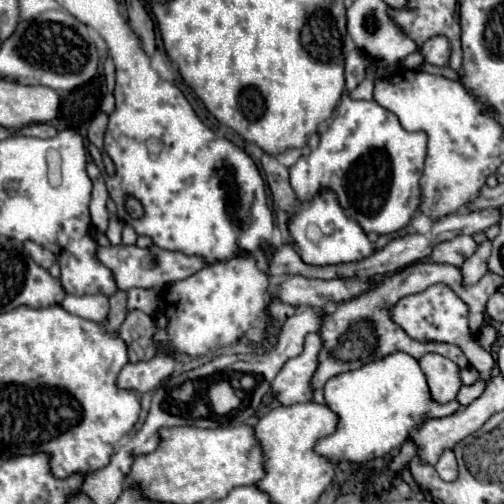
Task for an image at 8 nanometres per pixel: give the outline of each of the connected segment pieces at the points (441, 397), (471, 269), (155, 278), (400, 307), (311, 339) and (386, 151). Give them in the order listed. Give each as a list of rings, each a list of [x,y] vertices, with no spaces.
[[[426,354],[420,358],[420,366],[428,378],[428,386],[436,402],[450,402],[456,398],[462,388],[458,364],[440,354]]]
[[[484,240],[482,244],[478,244],[476,252],[462,264],[462,274],[464,274],[464,284],[476,284],[486,272],[488,272],[488,256],[492,250],[492,242]]]
[[[108,246],[98,248],[96,258],[112,270],[118,290],[130,290],[130,288],[160,288],[178,280],[184,280],[198,270],[206,266],[206,260],[200,256],[186,256],[182,252],[170,252],[162,250],[158,246],[150,248],[138,248],[138,246]]]
[[[436,284],[436,286],[428,288],[426,292],[420,292],[416,296],[406,296],[392,308],[392,318],[396,320],[396,324],[400,324],[408,332],[408,336],[412,336],[416,340],[436,340],[436,342],[446,342],[446,344],[458,346],[466,354],[468,362],[484,376],[484,380],[490,380],[490,370],[494,366],[494,358],[490,356],[490,352],[486,352],[476,342],[476,338],[468,326],[468,306],[456,296],[456,292],[450,286]]]
[[[318,332],[308,334],[304,342],[304,352],[292,360],[288,360],[278,376],[272,382],[272,392],[280,400],[280,404],[298,404],[312,400],[310,380],[318,368],[318,354],[322,350],[322,338]]]
[[[344,92],[328,130],[320,134],[318,146],[310,150],[308,156],[300,156],[298,162],[290,168],[290,184],[302,202],[308,202],[316,192],[320,192],[320,188],[332,188],[338,194],[340,206],[364,228],[364,232],[392,234],[408,226],[420,206],[422,198],[418,180],[422,176],[426,158],[426,140],[428,138],[424,132],[406,132],[400,126],[396,114],[382,108],[378,102],[352,100],[348,98],[348,92]]]

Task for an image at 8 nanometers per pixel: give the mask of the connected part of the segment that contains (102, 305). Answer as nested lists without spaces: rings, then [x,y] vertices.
[[[66,294],[66,298],[62,300],[62,306],[86,320],[104,320],[108,316],[108,296],[104,294],[88,294],[88,296],[74,296],[74,294]]]

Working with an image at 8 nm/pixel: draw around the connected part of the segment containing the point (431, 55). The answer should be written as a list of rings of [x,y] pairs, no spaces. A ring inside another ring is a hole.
[[[434,36],[432,40],[428,40],[428,44],[424,44],[422,54],[424,54],[428,64],[446,66],[448,64],[448,56],[450,56],[450,44],[442,36]]]

